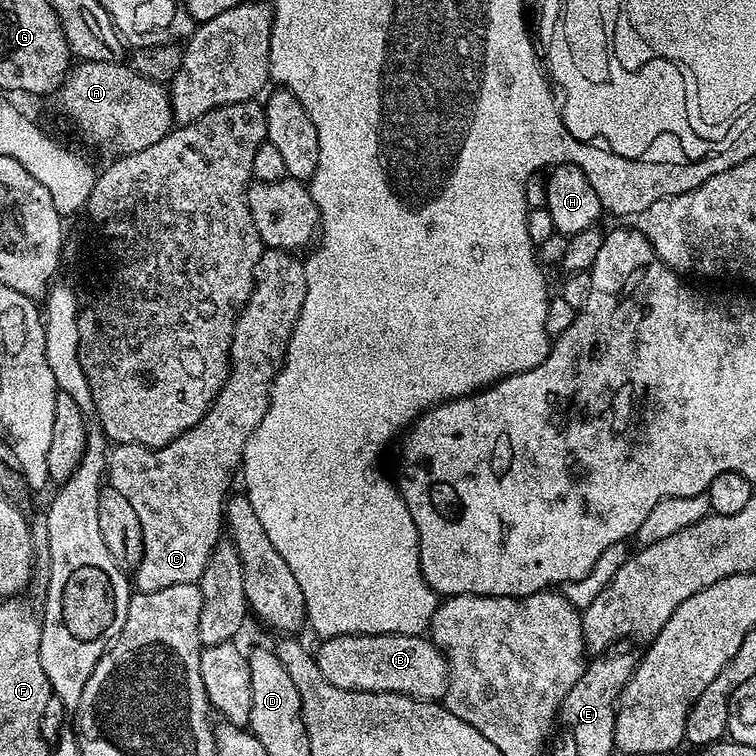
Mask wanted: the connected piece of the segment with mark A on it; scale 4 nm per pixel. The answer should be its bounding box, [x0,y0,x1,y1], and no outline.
[58,60,174,154]

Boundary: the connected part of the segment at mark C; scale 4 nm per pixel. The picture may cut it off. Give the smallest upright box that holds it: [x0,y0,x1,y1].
[107,248,306,592]

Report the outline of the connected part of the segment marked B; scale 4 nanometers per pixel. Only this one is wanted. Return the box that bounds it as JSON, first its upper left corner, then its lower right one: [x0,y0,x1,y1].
[316,636,448,701]

